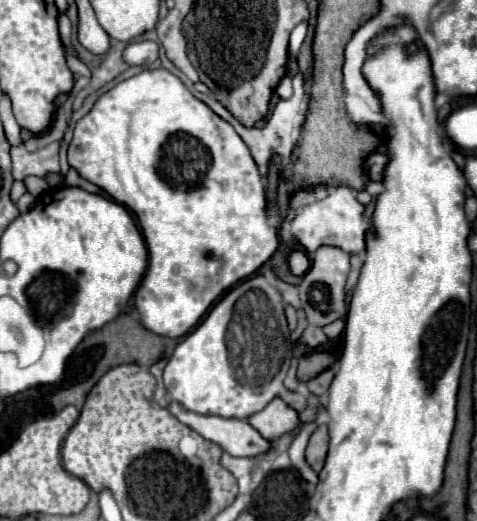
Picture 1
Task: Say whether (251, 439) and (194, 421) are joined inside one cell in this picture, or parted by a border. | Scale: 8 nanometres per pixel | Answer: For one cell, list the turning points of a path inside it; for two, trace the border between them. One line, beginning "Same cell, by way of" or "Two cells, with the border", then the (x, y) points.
Same cell, by way of (223, 426)

